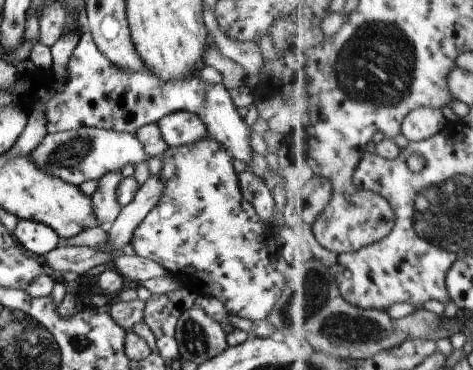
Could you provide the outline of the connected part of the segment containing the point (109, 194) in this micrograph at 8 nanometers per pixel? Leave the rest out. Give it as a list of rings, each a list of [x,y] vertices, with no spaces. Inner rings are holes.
[[[121,171],[106,172],[98,179],[97,189],[91,196],[97,225],[107,232],[113,227],[113,222],[117,219],[121,209],[117,201],[117,187],[123,178]]]

